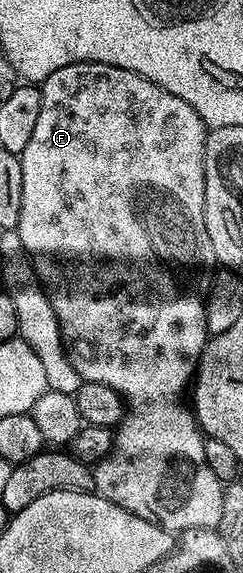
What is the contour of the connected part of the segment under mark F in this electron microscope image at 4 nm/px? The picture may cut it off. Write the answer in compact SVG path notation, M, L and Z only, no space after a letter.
M78 61L72 65L61 67L57 71L53 71L53 75L49 75L41 83L41 115L37 115L37 127L33 127L33 136L30 137L25 151L21 154L23 162L23 186L21 187L21 219L19 220L19 228L17 230L23 249L27 252L28 258L35 270L36 278L40 285L47 293L49 303L53 307L53 311L59 320L59 330L63 336L63 344L67 347L67 355L70 357L73 367L77 370L80 377L84 381L92 381L93 383L101 383L105 387L113 387L115 391L124 395L128 400L135 401L137 411L131 412L123 419L118 426L117 436L115 439L115 448L105 460L94 466L95 475L94 492L98 493L109 503L113 503L117 507L121 507L125 511L129 511L133 515L137 515L141 519L145 519L154 525L160 525L162 529L166 529L172 535L184 533L189 527L205 527L206 529L216 528L221 519L222 497L225 488L224 482L217 479L217 475L213 475L213 471L209 471L209 463L205 463L205 440L204 434L201 432L198 424L193 418L192 412L182 409L179 406L179 391L186 385L188 386L189 378L195 371L199 362L199 356L203 354L203 348L207 345L209 334L207 331L207 315L205 303L202 294L199 295L199 280L203 277L203 268L207 265L207 257L209 261L209 246L207 243L207 232L205 231L205 219L203 218L203 207L205 205L203 183L203 145L207 142L208 126L204 125L203 120L197 115L197 111L193 111L193 107L189 107L189 103L185 103L185 99L177 99L177 95L173 95L169 91L165 91L156 83L145 79L141 75L137 75L133 71L125 71L121 67L113 67L105 63L93 63L92 61Z

